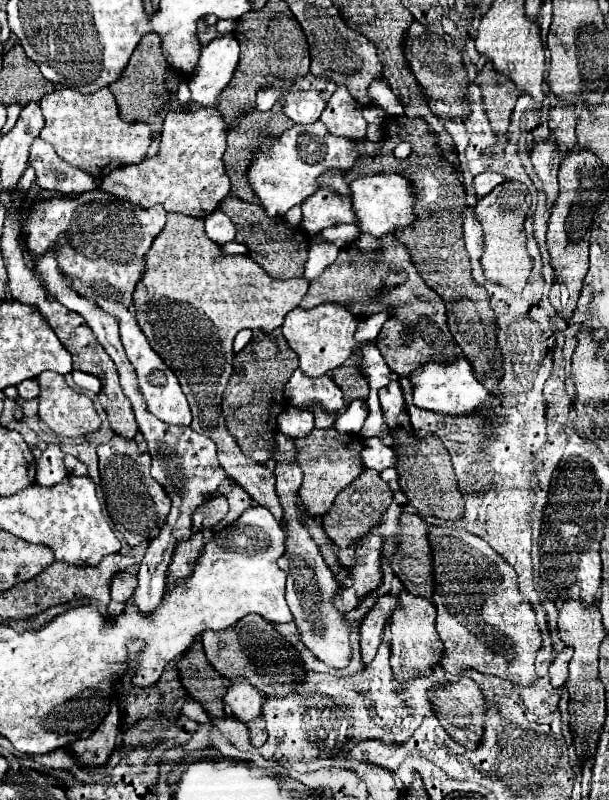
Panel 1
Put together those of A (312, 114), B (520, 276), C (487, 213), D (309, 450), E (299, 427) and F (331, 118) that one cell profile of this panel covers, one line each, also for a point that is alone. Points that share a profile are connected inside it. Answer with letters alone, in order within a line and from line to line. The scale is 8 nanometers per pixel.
A
B C
D
E
F

